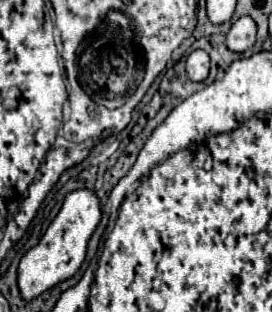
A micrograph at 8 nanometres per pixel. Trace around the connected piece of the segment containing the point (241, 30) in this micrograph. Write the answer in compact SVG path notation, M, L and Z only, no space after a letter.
M250 16L238 18L226 36L226 46L232 52L246 52L254 46L254 42L256 42L256 22Z

